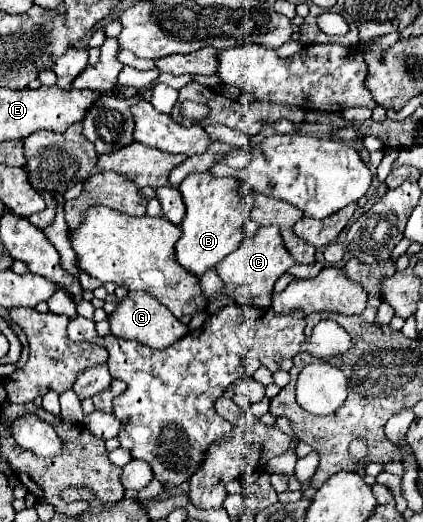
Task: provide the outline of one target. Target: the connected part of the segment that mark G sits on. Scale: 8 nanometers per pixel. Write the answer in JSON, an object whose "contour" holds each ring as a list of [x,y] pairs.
{"contour":[[[129,292],[129,296],[117,306],[117,310],[109,316],[111,332],[125,340],[137,340],[153,350],[165,350],[169,344],[177,342],[177,338],[183,338],[189,330],[185,324],[181,324],[165,306],[157,302],[147,292]]]}

